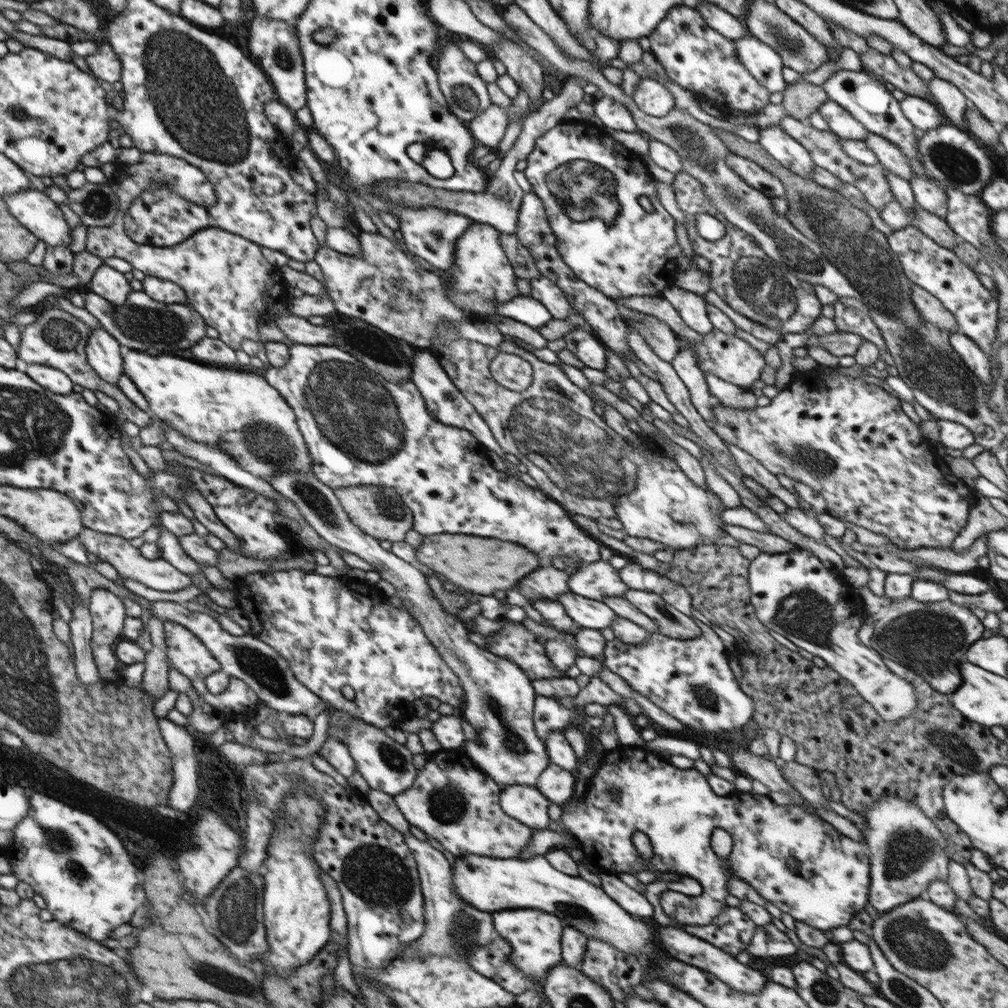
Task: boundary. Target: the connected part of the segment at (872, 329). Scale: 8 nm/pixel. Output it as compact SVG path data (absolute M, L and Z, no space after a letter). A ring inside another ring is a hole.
M839 298L834 304L834 320L838 331L857 334L875 344L879 350L887 350L878 325L872 320L869 308L860 300Z

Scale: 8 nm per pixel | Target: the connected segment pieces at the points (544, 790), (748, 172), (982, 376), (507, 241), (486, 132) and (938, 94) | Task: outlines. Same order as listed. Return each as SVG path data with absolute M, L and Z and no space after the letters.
M550 763L540 774L535 787L550 802L561 807L575 800L574 776L571 772L562 770L557 764Z
M730 152L730 155L726 157L726 164L733 171L736 171L752 188L766 193L766 196L784 197L786 190L782 181L771 172L752 162L752 160L741 158Z
M950 332L949 342L958 353L961 362L974 373L974 376L986 386L993 379L991 361L987 354L970 337L959 332Z
M500 233L500 242L518 278L528 281L540 278L541 274L537 269L534 257L515 234Z
M491 104L482 114L466 122L476 144L486 148L500 145L510 123L508 113L507 108Z
M937 77L928 82L928 90L936 104L943 108L950 124L957 126L960 130L966 130L964 120L969 101L966 96L954 84Z

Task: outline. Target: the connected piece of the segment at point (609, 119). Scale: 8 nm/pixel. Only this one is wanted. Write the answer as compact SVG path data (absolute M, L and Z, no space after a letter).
M601 95L591 101L595 108L595 115L602 120L604 127L612 128L612 130L624 130L624 132L638 131L632 113L625 104Z

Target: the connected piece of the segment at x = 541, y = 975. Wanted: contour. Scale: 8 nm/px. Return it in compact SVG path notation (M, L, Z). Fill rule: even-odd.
M533 908L502 909L492 913L497 934L505 938L512 947L509 959L518 970L526 973L526 980L531 984L543 984L548 970L554 968L561 958L561 936L563 925L553 914Z

